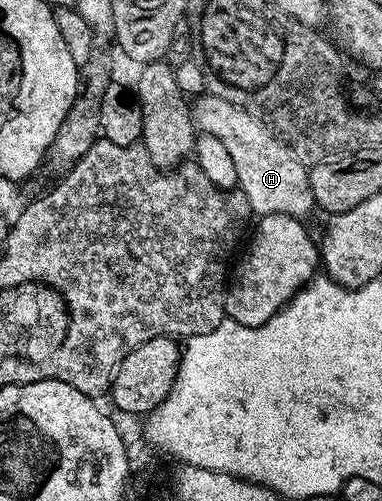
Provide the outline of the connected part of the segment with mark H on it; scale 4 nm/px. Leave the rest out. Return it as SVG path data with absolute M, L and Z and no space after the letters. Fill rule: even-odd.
M204 94L194 101L193 115L203 132L213 134L213 138L225 142L225 150L229 150L229 158L233 158L233 166L237 166L238 191L243 193L243 197L249 202L251 211L256 217L285 214L303 218L306 217L305 214L310 208L316 207L313 190L309 186L307 177L308 169L291 153L286 144L271 135L271 131L257 118L250 116L245 109L230 104L228 100L220 96Z

